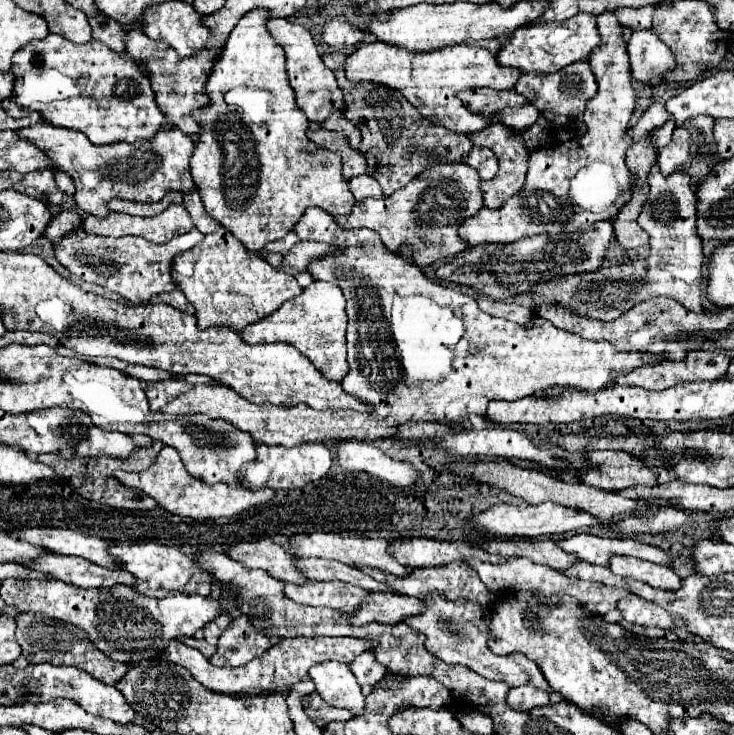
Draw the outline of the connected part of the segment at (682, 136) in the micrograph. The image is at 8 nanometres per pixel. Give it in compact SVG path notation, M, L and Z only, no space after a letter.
M699 115L699 117L687 119L683 125L679 125L673 131L673 139L657 155L657 163L659 163L663 175L671 175L681 169L687 175L691 175L697 183L701 183L703 177L707 177L711 173L711 169L717 165L715 157L717 157L717 149L715 149L715 141L713 141L713 117Z

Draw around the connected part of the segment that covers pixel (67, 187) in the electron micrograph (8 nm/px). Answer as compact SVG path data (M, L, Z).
M55 173L55 183L57 183L57 187L61 189L61 191L65 191L67 195L73 195L75 193L75 185L73 185L73 181L71 181L71 177L67 177L65 173Z

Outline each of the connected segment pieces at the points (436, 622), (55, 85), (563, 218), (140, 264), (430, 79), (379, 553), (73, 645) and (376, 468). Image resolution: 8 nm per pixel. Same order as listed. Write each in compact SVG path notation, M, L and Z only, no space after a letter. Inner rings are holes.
M429 593L425 599L423 599L423 605L425 605L425 611L415 615L415 617L405 617L403 621L423 633L427 639L425 639L425 647L431 655L435 655L437 659L449 663L449 665L467 665L469 669L473 669L475 673L483 675L485 679L489 681L503 681L511 687L521 687L521 685L535 685L537 689L543 689L549 693L549 703L555 705L555 703L561 703L565 701L563 695L555 693L543 673L539 671L539 667L535 665L535 661L527 659L525 655L521 653L513 653L513 655L505 655L505 657L499 657L499 655L493 655L489 645L487 645L487 639L489 639L489 619L491 619L491 613L487 607L481 607L479 603L475 601L465 601L465 599L457 599L457 601L449 601L445 597L441 597L439 593Z
M49 33L41 41L31 41L23 45L13 55L13 67L11 75L15 75L15 87L11 97L1 101L1 107L7 111L9 117L27 117L31 111L41 113L41 117L55 125L55 127L67 127L75 129L87 135L93 143L117 143L127 141L133 143L137 139L149 139L159 131L165 117L155 105L155 95L151 91L149 77L143 75L143 67L125 53L119 57L117 53L111 53L105 45L99 45L99 41L89 41L83 45L71 43L59 35Z
M601 13L597 17L597 29L601 43L591 51L589 63L599 89L595 97L587 101L587 133L553 147L533 151L521 191L501 209L493 211L481 207L477 215L459 225L459 237L467 241L469 247L483 243L513 243L539 233L555 235L563 229L589 229L597 221L613 219L631 199L631 177L625 167L625 151L631 145L631 137L625 131L633 115L635 91L631 87L625 29L617 25L615 13Z
M191 229L189 233L183 233L179 237L173 237L171 241L163 245L149 243L143 237L99 237L85 231L69 233L63 243L55 247L57 261L67 267L73 275L81 277L83 281L97 283L101 287L107 287L115 293L119 293L123 299L131 303L147 303L151 297L173 291L175 283L171 279L171 261L175 255L191 249L191 243L201 241L201 233L197 229Z
M379 41L363 43L353 55L349 55L345 61L345 75L349 81L357 81L357 83L373 81L389 89L401 91L401 95L413 107L421 109L423 117L455 133L465 133L465 135L485 129L489 123L483 117L469 113L455 93L467 87L513 89L513 85L521 77L519 69L501 67L487 49L481 49L475 45L447 47L447 49L437 49L429 53L411 53L407 49L385 45Z
M313 531L309 535L291 535L287 537L289 541L289 553L297 555L297 557L325 557L325 559L337 559L341 563L365 563L377 569L383 569L385 573L403 577L407 573L411 573L409 567L399 565L389 553L387 553L387 545L389 541L385 539L365 539L365 537L357 537L357 535L339 535L339 533L323 533L323 531Z
M31 611L19 613L15 617L15 621L17 621L15 639L21 645L21 651L23 651L23 655L27 657L29 663L51 663L51 665L77 667L77 669L87 671L95 679L103 681L105 685L115 685L115 681L119 681L129 669L127 663L117 663L117 661L111 661L107 655L103 655L93 645L89 635L83 633L83 629L77 629L71 623L63 623L63 621L49 619L49 617L39 617Z
M355 439L335 441L333 451L343 469L365 471L369 475L379 477L381 481L391 483L393 487L405 489L405 487L411 487L419 479L417 471L411 467L411 463L393 461L381 449L377 449L365 441L355 441Z

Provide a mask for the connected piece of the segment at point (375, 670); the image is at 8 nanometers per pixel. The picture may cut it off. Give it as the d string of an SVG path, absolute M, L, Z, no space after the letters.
M363 653L363 655L355 657L355 661L349 665L349 669L357 677L357 683L363 687L365 693L369 693L387 675L387 669L375 659L373 653Z

